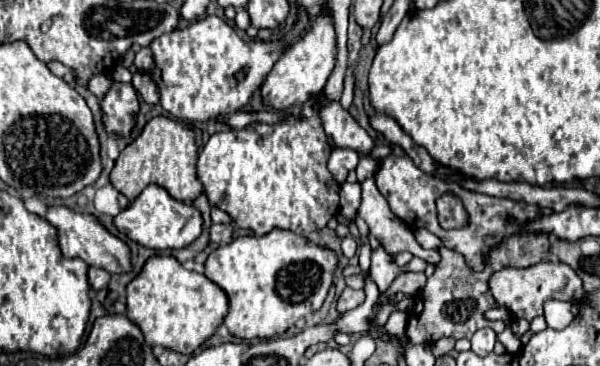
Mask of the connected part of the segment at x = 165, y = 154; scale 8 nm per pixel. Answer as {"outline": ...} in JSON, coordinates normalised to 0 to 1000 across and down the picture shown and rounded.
{"outline":[[[253,320],[237,363],[200,413],[193,451],[183,473],[183,500],[210,533],[217,549],[227,544],[237,516],[250,500],[273,511],[290,544],[320,555],[337,527],[337,500],[327,484],[327,440],[330,440],[330,402],[323,380],[323,358],[293,325],[283,320]]]}

